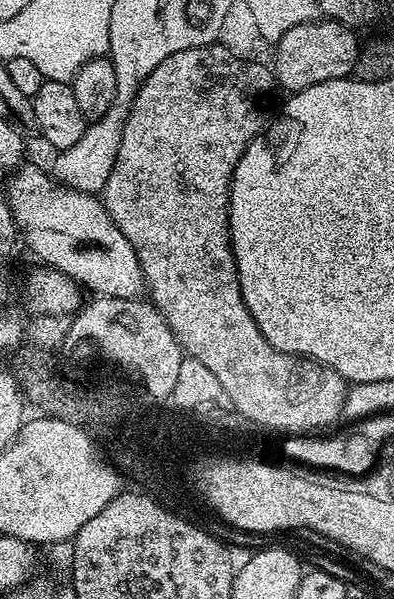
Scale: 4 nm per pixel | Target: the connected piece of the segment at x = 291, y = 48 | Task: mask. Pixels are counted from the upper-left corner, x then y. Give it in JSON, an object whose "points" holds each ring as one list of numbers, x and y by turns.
{"points":[[312,20,297,24,275,43,277,55,271,61,276,85,285,92,311,88,323,80,350,77,357,69,359,41,350,27,332,20]]}

